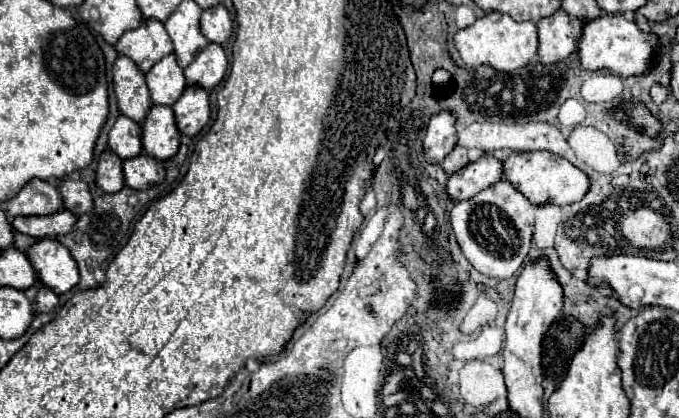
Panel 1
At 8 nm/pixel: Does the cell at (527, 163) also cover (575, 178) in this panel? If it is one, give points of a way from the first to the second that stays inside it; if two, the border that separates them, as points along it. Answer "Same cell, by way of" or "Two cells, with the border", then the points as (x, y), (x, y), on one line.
Same cell, by way of (529, 169)

